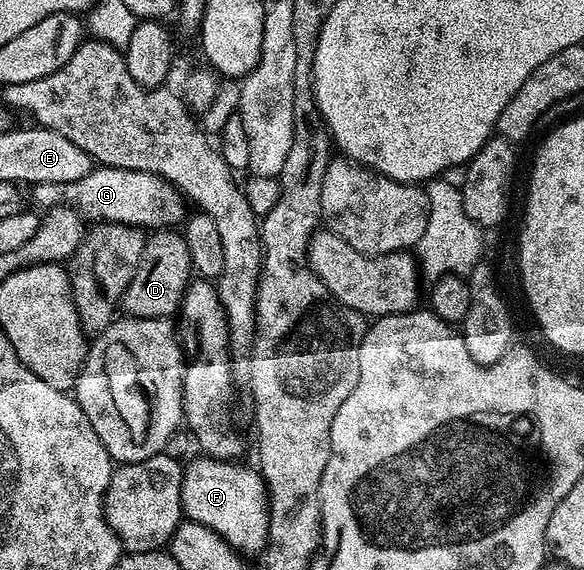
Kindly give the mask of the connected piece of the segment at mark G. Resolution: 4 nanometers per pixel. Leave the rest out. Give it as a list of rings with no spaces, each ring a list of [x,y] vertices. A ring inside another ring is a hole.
[[[108,165],[92,168],[85,179],[77,179],[73,183],[37,183],[30,186],[29,201],[30,204],[32,201],[33,204],[40,205],[35,207],[43,211],[55,206],[75,210],[87,223],[112,223],[132,227],[175,227],[189,213],[183,194],[159,174],[129,171]]]

